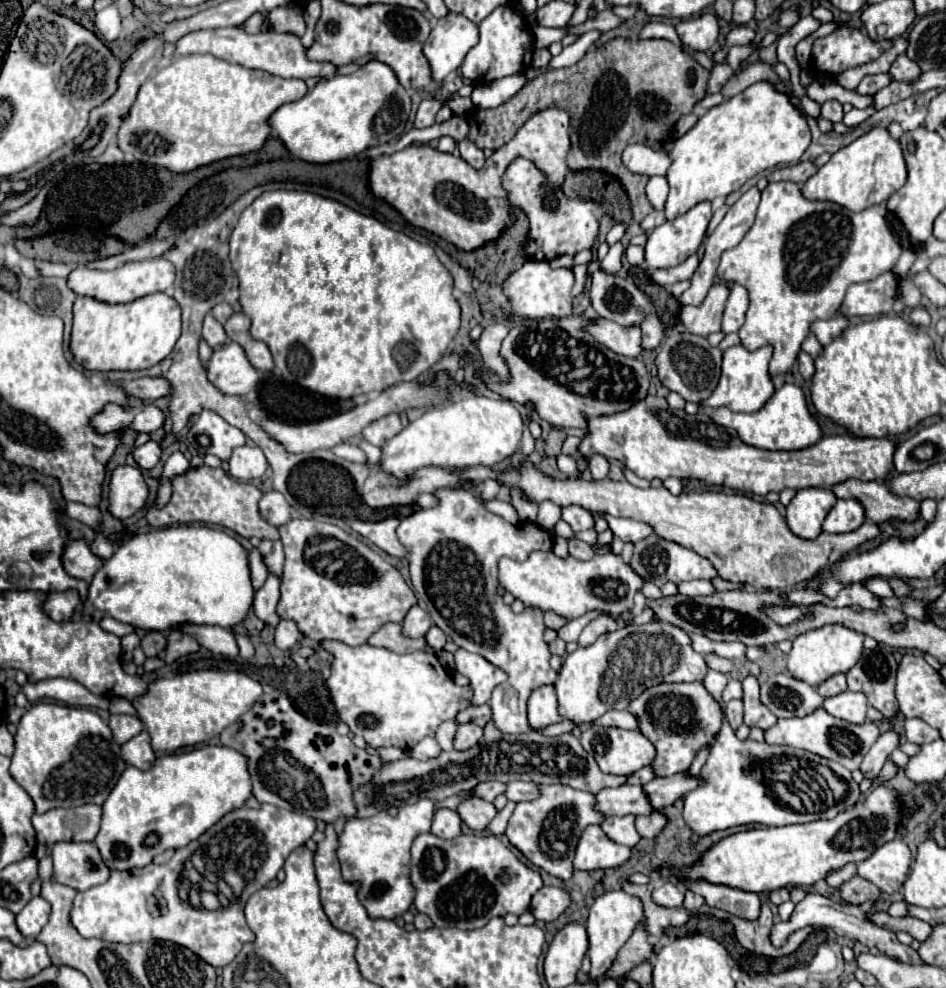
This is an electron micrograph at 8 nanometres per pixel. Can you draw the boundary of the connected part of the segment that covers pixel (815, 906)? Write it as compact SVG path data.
M806 894L806 898L802 902L796 904L792 916L788 920L776 920L772 930L770 930L770 942L772 946L780 948L786 944L788 936L794 934L796 930L800 928L806 928L806 926L820 926L820 928L832 928L838 936L848 936L856 942L862 942L864 946L872 948L876 946L882 954L890 956L890 958L896 958L900 962L906 962L906 964L924 964L924 960L920 958L918 950L914 950L910 944L902 944L898 942L896 938L896 932L892 930L886 930L886 928L878 928L876 924L870 924L866 920L866 916L871 911L875 902L867 901L860 906L850 906L850 904L838 904L838 902L832 902L830 898L826 896L820 896L820 894Z

